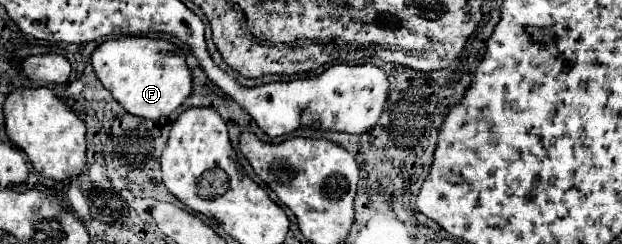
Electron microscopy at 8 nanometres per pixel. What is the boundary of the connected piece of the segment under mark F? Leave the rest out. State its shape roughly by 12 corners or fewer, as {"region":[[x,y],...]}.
{"region":[[122,36],[92,52],[120,106],[170,116],[192,70],[162,38]]}

